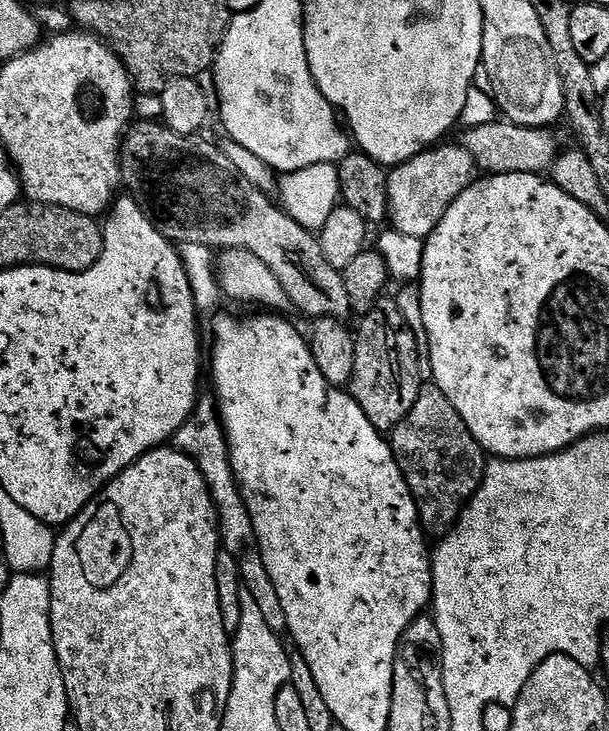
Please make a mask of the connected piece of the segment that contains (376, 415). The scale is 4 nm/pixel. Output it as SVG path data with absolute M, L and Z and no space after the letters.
M381 298L368 312L363 313L360 329L354 332L356 353L354 354L354 374L350 391L352 397L362 406L362 414L370 418L372 425L381 434L392 429L410 414L422 387L422 348L416 345L417 333L410 330L404 312L398 310L395 299Z

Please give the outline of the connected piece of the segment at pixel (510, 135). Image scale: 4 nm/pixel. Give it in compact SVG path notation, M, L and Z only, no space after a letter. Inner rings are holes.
M497 118L490 125L467 129L463 133L462 147L474 158L477 169L484 174L544 174L551 169L552 161L558 155L558 147L550 133L548 128L527 128Z

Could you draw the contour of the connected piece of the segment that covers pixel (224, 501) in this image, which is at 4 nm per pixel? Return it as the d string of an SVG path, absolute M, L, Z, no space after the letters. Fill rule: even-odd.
M201 395L197 399L190 418L186 418L186 422L182 422L182 426L176 431L174 446L182 454L190 457L198 466L198 470L202 470L202 478L206 478L206 486L210 490L213 502L216 503L216 513L220 519L220 547L231 556L239 557L246 546L253 543L252 523L246 510L246 502L234 478L228 453L228 439L224 433L224 425L220 423L215 395Z

